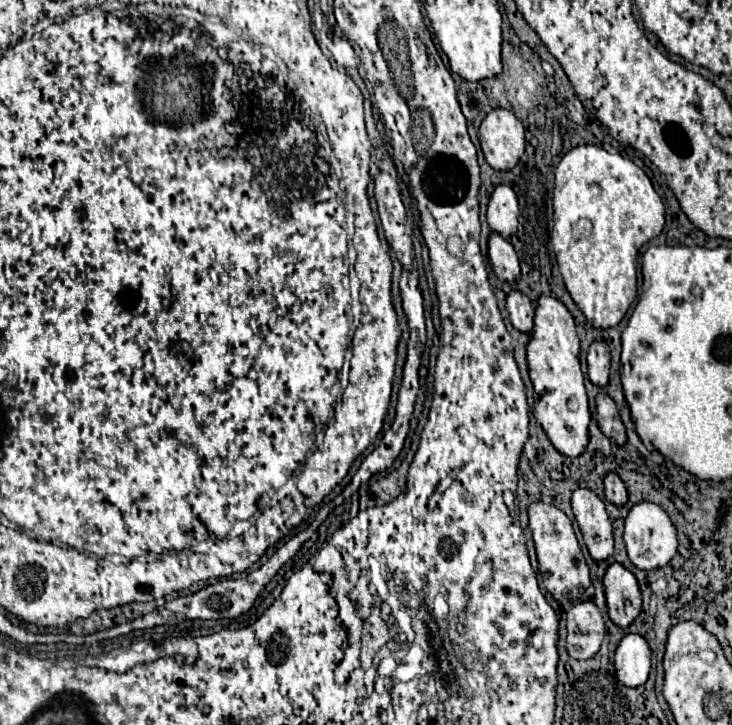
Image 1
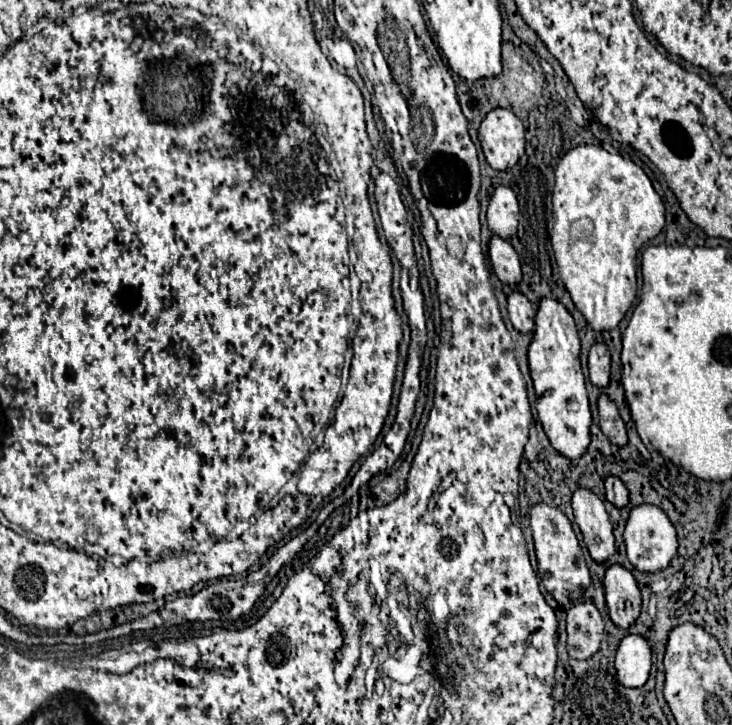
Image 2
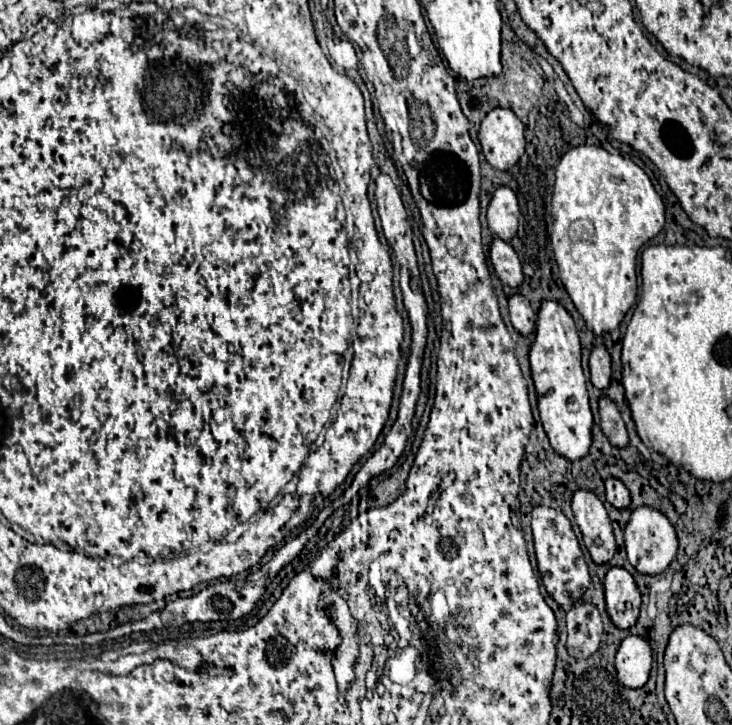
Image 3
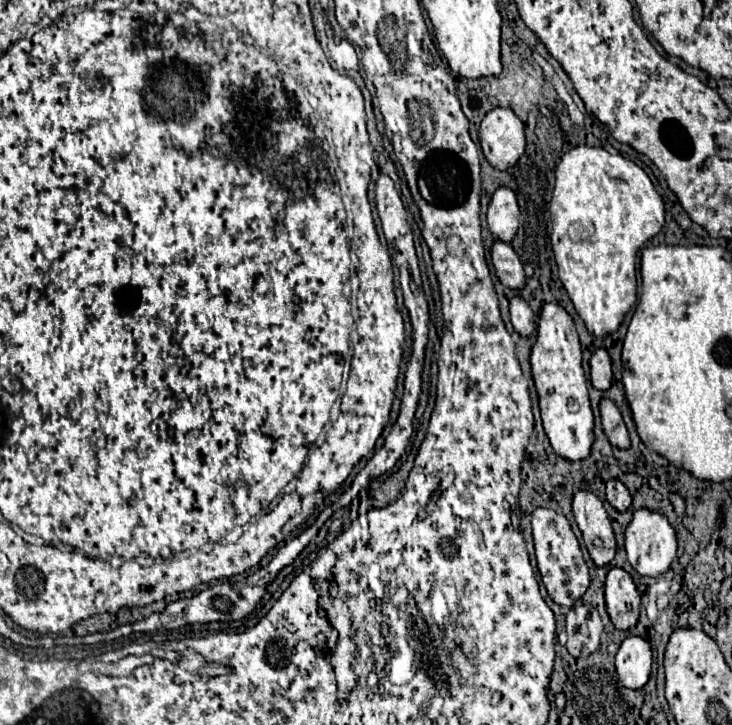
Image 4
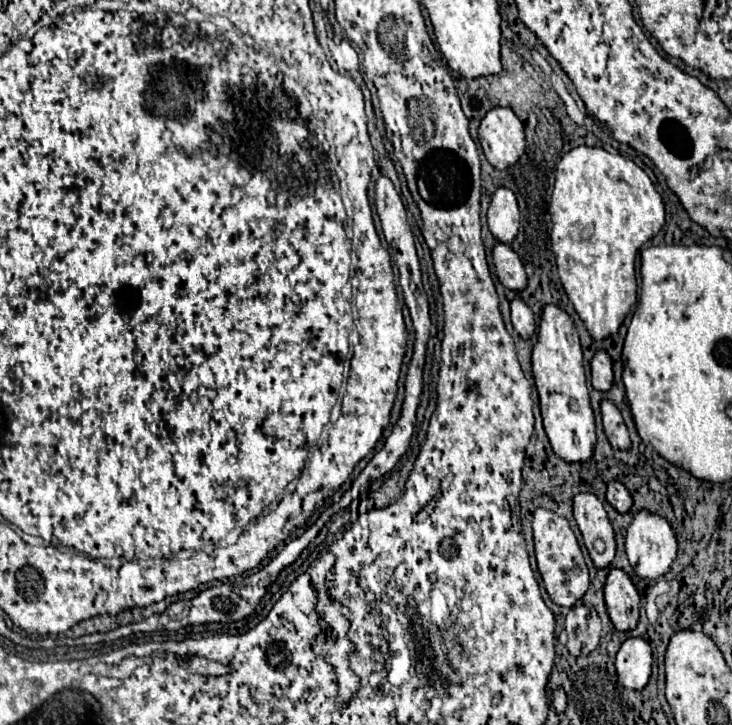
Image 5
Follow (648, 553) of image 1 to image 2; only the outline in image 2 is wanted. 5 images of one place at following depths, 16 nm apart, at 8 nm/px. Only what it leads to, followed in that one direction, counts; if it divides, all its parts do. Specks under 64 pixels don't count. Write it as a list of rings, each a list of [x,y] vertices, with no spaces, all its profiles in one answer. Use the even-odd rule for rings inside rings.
[[[638,504],[630,510],[624,530],[624,542],[626,542],[628,560],[634,564],[634,568],[642,572],[658,572],[666,568],[678,550],[676,528],[672,526],[668,514],[656,504]]]

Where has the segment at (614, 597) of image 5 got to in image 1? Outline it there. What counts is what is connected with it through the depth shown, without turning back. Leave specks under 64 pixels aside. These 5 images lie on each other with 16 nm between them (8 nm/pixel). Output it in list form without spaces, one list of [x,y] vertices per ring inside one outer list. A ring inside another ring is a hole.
[[[612,562],[606,568],[602,582],[610,620],[616,626],[628,628],[642,610],[642,596],[636,576],[620,562]]]

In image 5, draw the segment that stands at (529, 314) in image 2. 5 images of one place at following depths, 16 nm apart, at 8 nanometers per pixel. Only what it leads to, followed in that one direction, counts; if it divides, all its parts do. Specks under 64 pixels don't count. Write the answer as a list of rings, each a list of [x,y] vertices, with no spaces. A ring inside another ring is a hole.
[[[514,298],[510,302],[510,314],[512,314],[512,326],[522,338],[530,338],[536,330],[534,312],[522,298]]]

